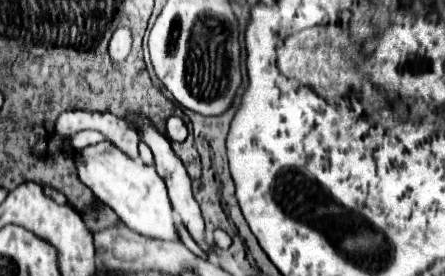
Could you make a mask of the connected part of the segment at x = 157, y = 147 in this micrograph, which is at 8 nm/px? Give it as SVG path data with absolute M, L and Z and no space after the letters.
M132 116L132 122L136 122L136 124L140 126L140 138L150 146L150 150L152 150L152 154L154 154L156 172L160 174L160 178L162 178L162 180L166 182L166 186L168 186L168 196L170 196L170 202L172 202L172 208L174 208L178 220L186 226L186 230L190 232L190 236L194 238L194 242L196 242L206 254L216 256L214 244L208 242L208 240L204 238L204 220L202 220L200 208L198 208L198 204L196 204L196 200L194 200L194 196L192 196L192 188L190 188L192 180L188 178L186 168L182 166L182 162L180 162L180 160L176 158L176 154L172 152L172 148L170 148L170 140L168 140L166 136L162 136L154 126L150 126L148 120L142 120L142 118L138 118L138 116Z

